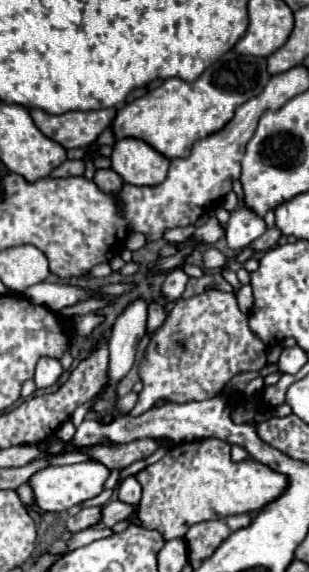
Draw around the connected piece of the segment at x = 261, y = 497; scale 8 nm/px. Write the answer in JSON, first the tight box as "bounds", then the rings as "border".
{"bounds":[137,439,287,541],"border":[[[221,439],[179,443],[173,449],[169,449],[161,461],[141,469],[137,473],[137,481],[143,485],[143,497],[139,503],[141,509],[137,517],[145,529],[159,531],[165,541],[183,537],[191,525],[201,521],[227,517],[227,515],[241,515],[241,513],[259,513],[265,505],[279,499],[287,489],[287,475],[271,469],[269,465],[263,465],[255,459],[233,463],[231,445]]]}

